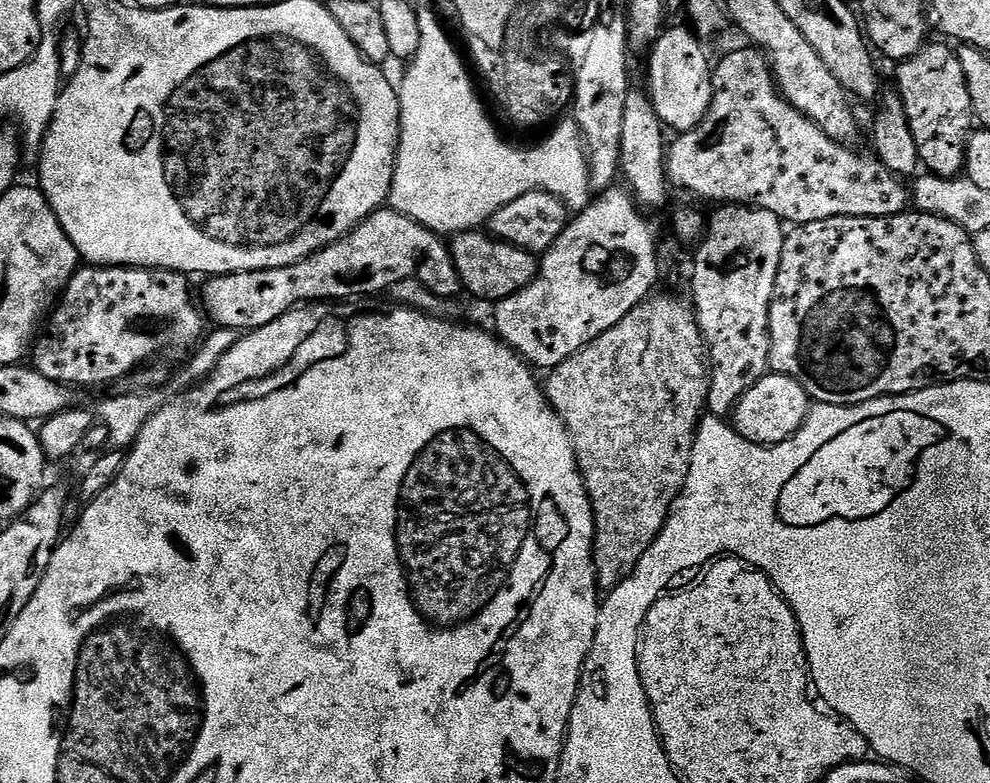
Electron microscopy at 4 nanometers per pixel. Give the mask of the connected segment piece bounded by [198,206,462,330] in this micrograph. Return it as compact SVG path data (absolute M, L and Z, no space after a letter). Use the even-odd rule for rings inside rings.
M387 206L366 217L338 242L310 254L310 258L302 262L281 268L209 276L203 282L198 304L205 317L215 327L237 330L270 326L270 322L278 322L282 314L313 302L344 302L340 300L376 296L405 282L421 284L441 298L456 298L462 292L449 245L426 226Z

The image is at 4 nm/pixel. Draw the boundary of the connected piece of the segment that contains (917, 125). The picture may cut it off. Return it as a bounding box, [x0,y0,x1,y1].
[894,43,974,178]

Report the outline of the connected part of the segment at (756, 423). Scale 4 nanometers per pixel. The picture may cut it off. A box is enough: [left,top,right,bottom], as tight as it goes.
[730,374,810,444]

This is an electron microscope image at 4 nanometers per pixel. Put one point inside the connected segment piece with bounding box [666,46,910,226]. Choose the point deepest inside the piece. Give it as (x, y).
(752, 148)

